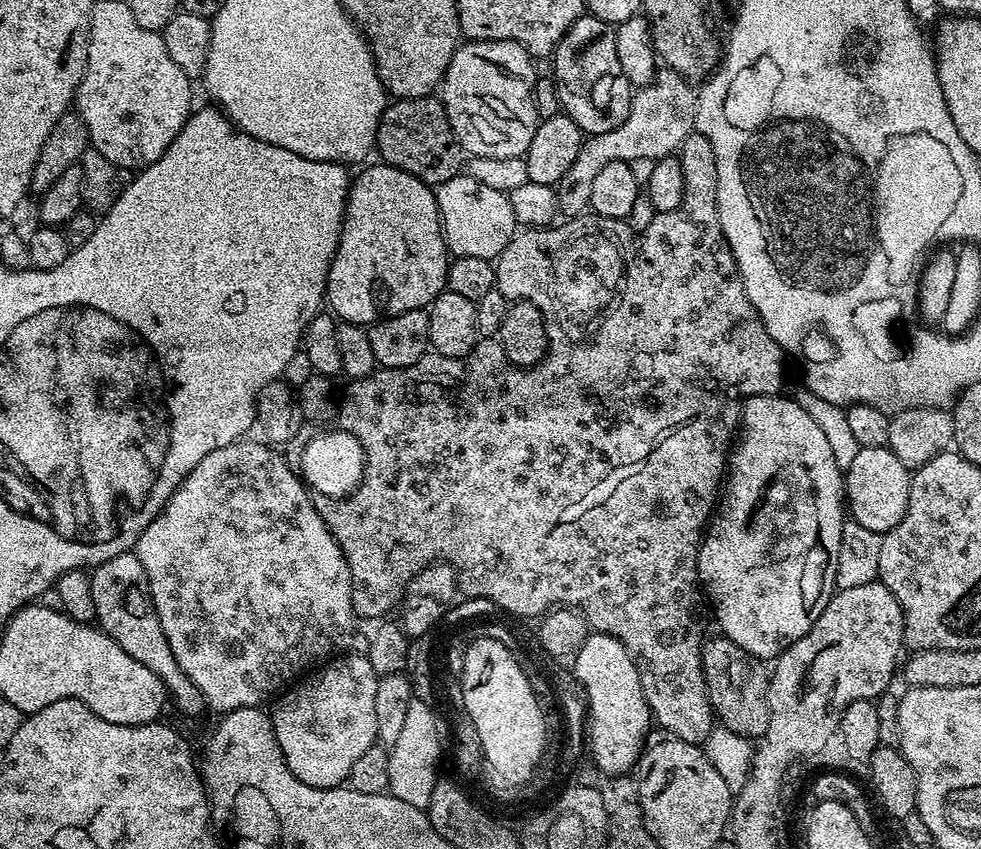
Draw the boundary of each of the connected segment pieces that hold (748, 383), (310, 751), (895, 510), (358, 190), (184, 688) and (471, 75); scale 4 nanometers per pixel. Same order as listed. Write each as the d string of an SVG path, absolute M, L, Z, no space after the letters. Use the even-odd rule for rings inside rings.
M693 131L689 134L686 141L686 150L687 148L686 191L684 193L683 204L681 204L678 210L674 210L673 212L657 212L655 218L646 226L644 232L634 231L625 219L608 219L605 216L598 216L595 214L581 214L576 217L569 217L561 221L564 223L557 223L555 226L530 228L519 231L512 237L511 242L507 244L502 254L497 257L506 258L506 293L504 293L503 296L510 302L524 300L537 306L539 312L543 314L544 321L547 322L547 326L550 330L556 330L560 326L560 318L572 316L570 310L574 308L574 302L576 302L576 304L586 304L584 310L586 310L586 314L588 314L588 328L596 328L596 330L598 330L598 328L604 328L608 322L612 322L612 348L608 348L608 344L604 344L604 352L584 352L584 356L549 356L546 353L544 359L541 360L539 364L535 364L532 368L519 368L516 364L512 364L508 361L504 353L503 344L499 342L480 342L472 349L470 355L459 360L455 360L449 356L426 354L418 362L414 362L414 366L406 366L405 368L380 368L366 378L351 381L347 386L352 389L352 404L356 404L356 416L364 416L364 412L368 412L368 416L384 416L384 456L376 456L376 460L372 460L372 468L364 468L364 476L361 478L361 482L357 486L355 492L340 499L332 499L313 491L312 501L314 502L314 510L318 510L318 514L326 522L330 534L338 542L338 546L343 550L346 562L350 566L350 574L352 575L352 610L357 617L384 616L392 607L395 609L397 605L403 601L404 591L408 588L408 583L411 582L423 568L437 562L451 564L452 567L455 568L458 577L459 591L463 593L465 597L480 597L482 599L489 599L490 602L496 602L501 613L513 612L516 616L536 616L535 618L540 618L543 617L544 613L551 612L552 609L557 606L561 608L574 608L588 619L588 627L592 632L601 632L607 636L618 638L618 642L622 642L622 646L626 646L626 650L631 654L632 659L636 661L636 669L640 675L644 697L648 703L648 709L651 710L653 714L655 723L657 725L661 724L661 726L668 731L665 733L667 733L669 737L681 740L682 742L703 745L708 736L713 732L714 713L712 710L712 703L708 700L708 687L704 681L704 663L702 662L702 649L704 647L706 633L704 633L703 626L700 625L700 600L702 604L702 589L696 575L696 563L698 562L698 554L700 553L700 542L702 533L705 531L706 525L709 523L710 517L717 507L718 497L722 492L722 481L725 479L726 465L730 459L730 445L733 443L734 433L737 431L738 425L742 420L744 401L748 400L751 396L775 396L785 391L784 360L786 361L786 353L778 342L774 342L774 338L770 338L770 330L766 330L762 318L757 314L755 306L750 302L750 298L742 286L742 278L740 277L740 271L736 265L734 254L730 250L730 246L722 234L722 226L718 218L718 206L716 205L716 188L720 184L720 167L716 164L714 150L710 146L708 139L698 131ZM512 264L518 268L518 294L508 292L508 290L512 290L512 286L514 286L514 272L516 272L516 270L514 270ZM360 396L372 396L372 408L364 408L364 412L360 412Z
M364 654L343 656L336 658L341 660L333 659L325 663L319 669L321 672L317 676L310 677L305 684L297 683L295 685L297 688L293 692L285 691L279 697L280 705L270 712L274 734L286 758L286 766L290 766L294 778L306 782L306 786L341 787L349 779L354 762L378 740L378 706L373 705L374 690L378 690L378 677L374 666L370 666L367 655Z
M888 447L882 448L861 448L855 455L854 462L851 463L847 471L844 472L844 494L846 497L846 508L851 519L858 522L858 526L866 526L866 530L874 530L881 534L889 532L906 514L906 506L910 498L910 482L912 477L910 470L894 458L894 454Z
M383 162L369 163L369 168L361 167L360 173L355 173L348 189L348 199L344 201L344 225L340 231L340 241L336 247L336 253L332 259L332 265L328 271L328 287L326 289L327 307L332 307L331 311L345 324L358 324L361 326L371 326L378 320L384 319L385 316L397 316L406 310L415 308L427 309L432 299L445 291L448 282L448 265L450 263L450 253L444 244L444 231L440 225L440 211L436 201L435 191L429 185L423 184L414 174L406 174L406 170L398 170L394 166Z
M135 551L120 552L114 558L97 564L95 568L91 569L90 577L94 610L96 611L94 620L100 631L110 638L114 638L118 642L118 646L122 646L122 650L126 650L126 654L130 654L130 658L142 662L142 666L146 666L146 670L154 670L154 674L158 674L158 678L164 683L171 703L172 700L176 703L176 708L182 715L200 716L206 712L206 705L198 686L194 686L194 682L190 682L190 678L186 678L182 666L178 666L178 658L174 658L174 650L170 650L170 642L166 642L166 633L162 630L162 622L158 622L158 614L154 610L146 570L142 570L142 562L138 562Z
M512 40L464 42L450 58L450 66L444 71L442 81L442 99L446 114L450 118L450 126L461 149L469 157L514 158L527 152L530 138L534 138L538 123L534 106L534 86L538 73L534 70L532 61L533 57L529 56L528 51Z

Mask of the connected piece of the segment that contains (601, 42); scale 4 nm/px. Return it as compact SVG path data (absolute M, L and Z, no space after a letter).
M579 16L558 42L550 57L550 75L556 81L563 115L568 116L588 136L606 134L622 125L630 113L634 85L622 74L616 53L616 28L598 17Z

